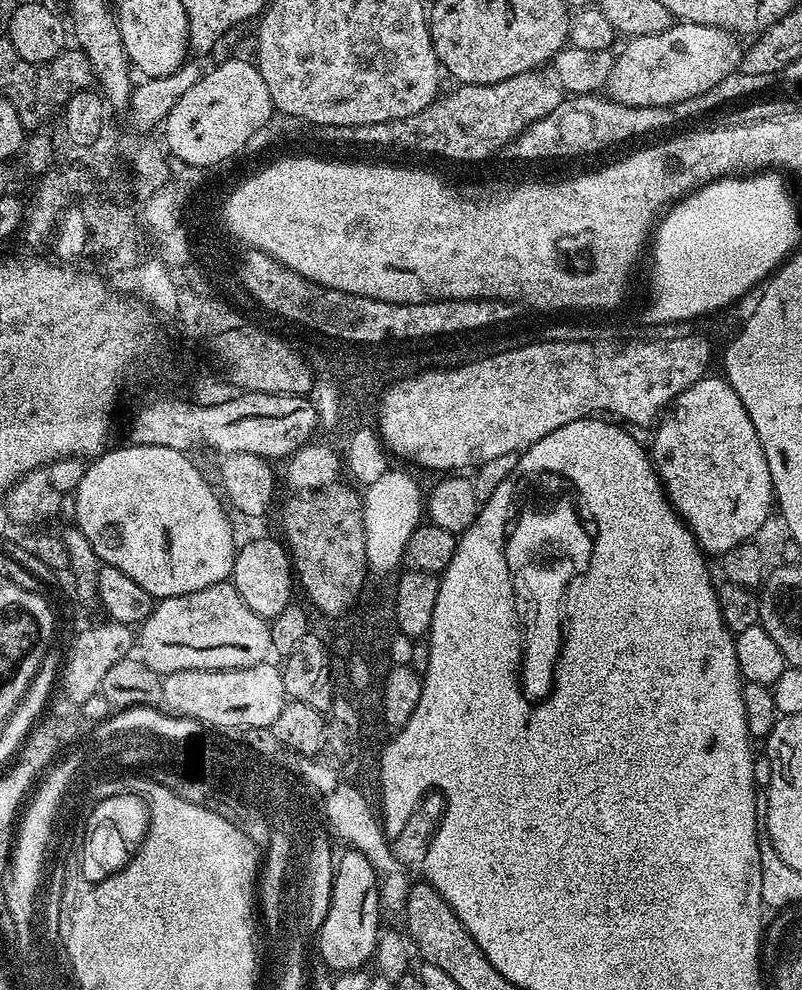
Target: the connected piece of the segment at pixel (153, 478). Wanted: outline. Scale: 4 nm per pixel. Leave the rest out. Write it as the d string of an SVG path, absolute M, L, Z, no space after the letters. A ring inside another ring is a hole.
M125 444L125 448L112 446L95 457L85 467L80 485L74 491L75 527L86 534L101 565L109 564L122 570L122 574L134 578L134 582L157 601L225 583L232 575L238 540L232 537L232 524L224 513L225 505L217 489L208 485L207 478L183 452L170 450L170 446Z

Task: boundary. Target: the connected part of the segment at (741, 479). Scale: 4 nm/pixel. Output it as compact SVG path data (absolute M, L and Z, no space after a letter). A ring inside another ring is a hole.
M705 375L676 397L670 411L655 425L650 455L672 507L688 525L701 548L708 554L723 554L734 546L749 543L759 534L760 528L773 515L774 493L764 447L754 430L754 422L750 422L750 414L746 414L746 406L742 406L742 398L738 398L723 375L712 375Z

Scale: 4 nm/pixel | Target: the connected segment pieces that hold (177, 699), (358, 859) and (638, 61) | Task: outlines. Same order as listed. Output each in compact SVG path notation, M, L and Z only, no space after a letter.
M272 662L230 670L178 670L161 682L160 704L173 717L197 720L213 730L269 729L286 703L284 673Z
M345 851L335 861L334 877L331 879L330 897L327 899L328 913L323 913L318 924L320 956L329 969L340 966L342 960L342 938L344 942L356 942L356 969L363 969L376 955L376 894L373 888L375 872L366 858L356 851Z
M687 22L673 23L666 32L655 32L645 36L633 36L615 57L610 70L606 92L611 99L626 106L668 106L687 105L694 95L703 94L721 82L731 72L741 67L742 45L733 33L725 28Z

